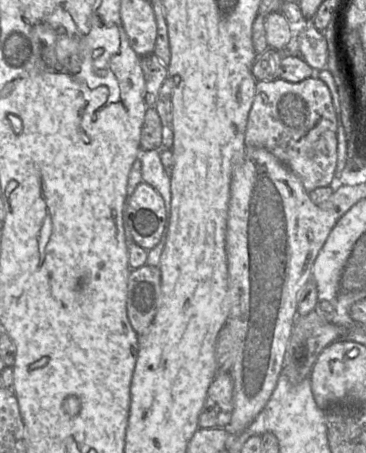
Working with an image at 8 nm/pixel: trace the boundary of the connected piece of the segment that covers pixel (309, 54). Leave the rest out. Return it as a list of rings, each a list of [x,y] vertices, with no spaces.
[[[312,24],[295,35],[294,43],[302,59],[313,69],[323,70],[327,67],[327,41],[323,33]]]

